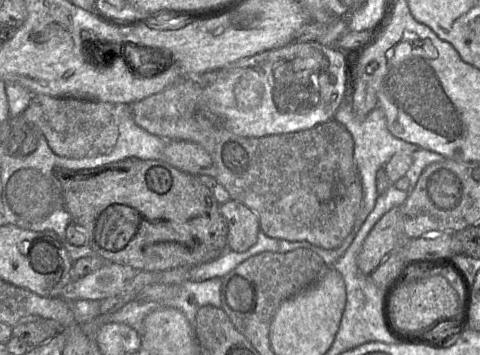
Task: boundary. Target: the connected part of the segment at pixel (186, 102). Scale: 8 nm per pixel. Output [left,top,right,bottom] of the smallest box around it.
[131,77,363,250]

